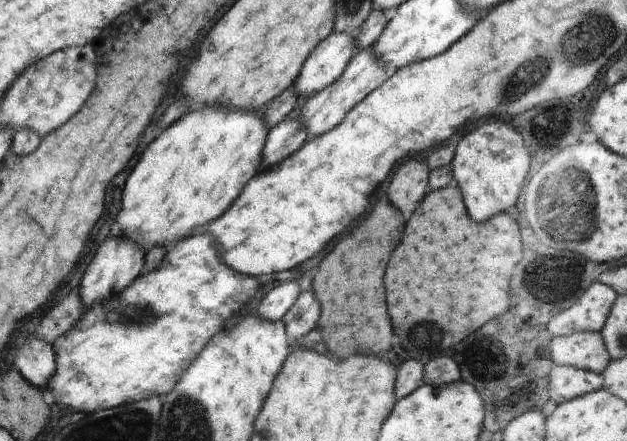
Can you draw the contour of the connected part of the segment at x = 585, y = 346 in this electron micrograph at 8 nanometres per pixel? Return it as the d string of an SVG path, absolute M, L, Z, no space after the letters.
M577 331L567 336L552 336L550 355L554 364L576 367L601 374L610 358L602 334Z

